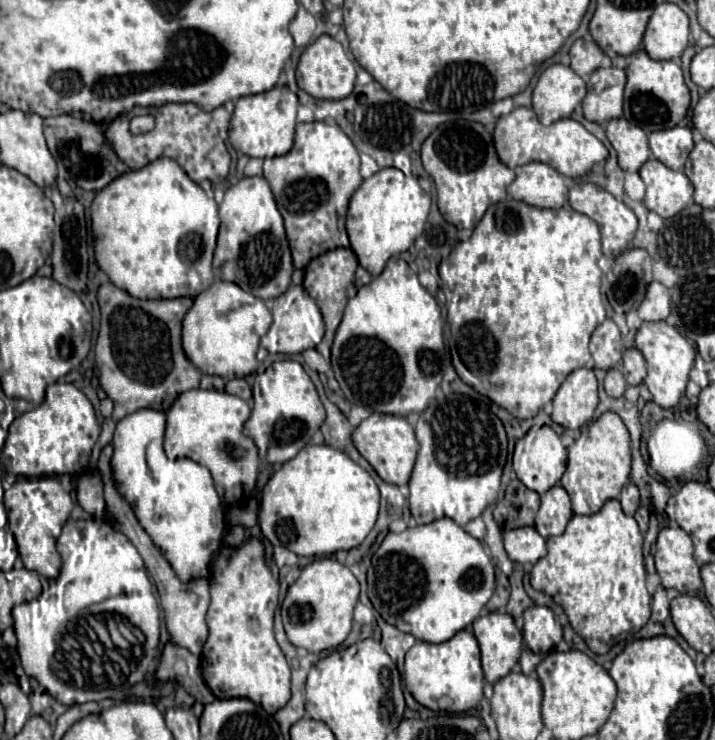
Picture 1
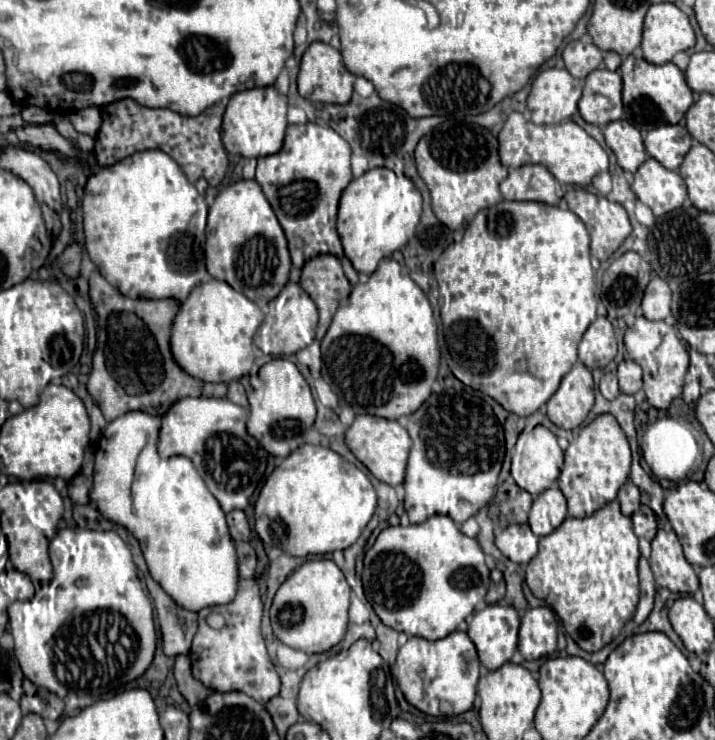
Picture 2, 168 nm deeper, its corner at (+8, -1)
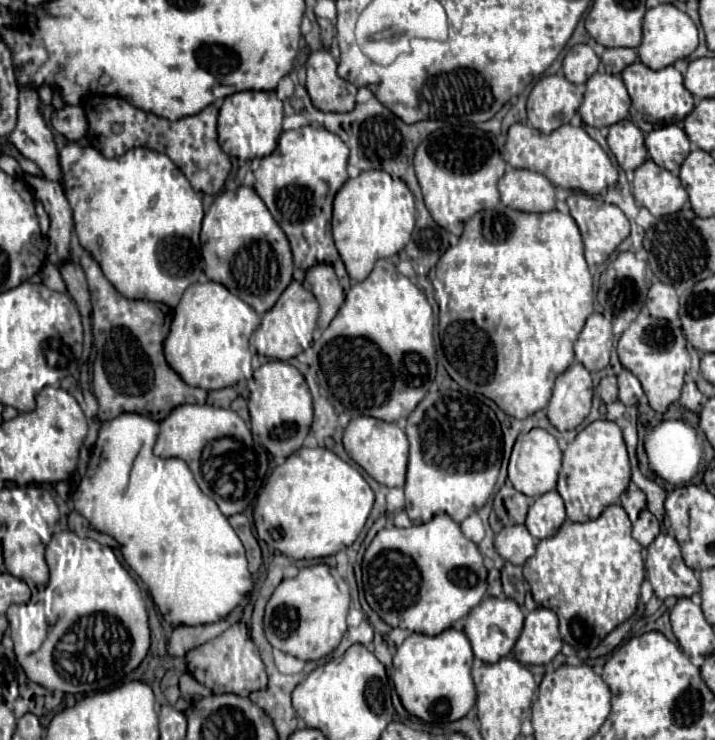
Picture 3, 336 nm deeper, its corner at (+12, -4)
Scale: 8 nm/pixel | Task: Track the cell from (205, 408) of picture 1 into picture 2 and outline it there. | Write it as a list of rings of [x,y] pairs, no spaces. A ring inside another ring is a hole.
[[[206,396],[178,400],[162,416],[158,454],[162,458],[170,458],[174,454],[190,458],[224,512],[232,512],[236,508],[244,510],[266,472],[266,462],[260,456],[258,442],[246,432],[246,420],[246,408],[230,402],[228,398]]]

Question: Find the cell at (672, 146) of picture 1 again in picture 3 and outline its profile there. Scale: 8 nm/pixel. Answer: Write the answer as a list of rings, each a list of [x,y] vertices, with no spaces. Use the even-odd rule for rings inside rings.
[[[666,125],[650,131],[644,143],[650,159],[656,165],[672,171],[672,175],[678,175],[682,161],[690,153],[690,139],[678,125]]]

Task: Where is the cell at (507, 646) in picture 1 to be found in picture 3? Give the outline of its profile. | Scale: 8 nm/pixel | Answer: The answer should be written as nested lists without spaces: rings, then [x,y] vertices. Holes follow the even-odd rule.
[[[484,597],[480,601],[480,605],[476,605],[468,613],[464,633],[472,643],[474,657],[478,657],[482,663],[492,665],[492,663],[500,661],[502,657],[510,655],[510,651],[522,631],[522,623],[524,623],[524,613],[516,601],[506,599],[506,597]]]

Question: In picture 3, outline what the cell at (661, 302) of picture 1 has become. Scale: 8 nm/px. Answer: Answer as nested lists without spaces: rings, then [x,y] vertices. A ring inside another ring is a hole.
[[[656,281],[648,291],[648,311],[656,319],[676,319],[678,317],[678,295],[672,285]]]

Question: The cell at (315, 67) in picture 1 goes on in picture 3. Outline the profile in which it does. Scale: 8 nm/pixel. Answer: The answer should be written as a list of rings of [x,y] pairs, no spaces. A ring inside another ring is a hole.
[[[326,49],[312,51],[306,61],[306,91],[310,101],[320,111],[352,111],[356,105],[356,87],[336,73],[336,59]]]

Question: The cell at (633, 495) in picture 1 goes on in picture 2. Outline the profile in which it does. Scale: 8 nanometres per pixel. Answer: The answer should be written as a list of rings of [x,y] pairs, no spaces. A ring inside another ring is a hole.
[[[626,482],[618,492],[618,502],[624,516],[632,516],[640,508],[640,490],[632,482]]]

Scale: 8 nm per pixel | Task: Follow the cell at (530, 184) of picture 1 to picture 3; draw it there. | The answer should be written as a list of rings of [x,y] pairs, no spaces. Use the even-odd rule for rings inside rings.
[[[508,169],[498,181],[498,191],[502,203],[518,211],[542,213],[556,205],[554,185],[542,173],[530,169]]]

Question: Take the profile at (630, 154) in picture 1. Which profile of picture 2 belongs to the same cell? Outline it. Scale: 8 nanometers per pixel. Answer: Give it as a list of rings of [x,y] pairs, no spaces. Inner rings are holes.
[[[628,120],[610,122],[604,130],[604,138],[624,170],[636,172],[638,166],[646,160],[646,150],[640,130],[628,124]]]

